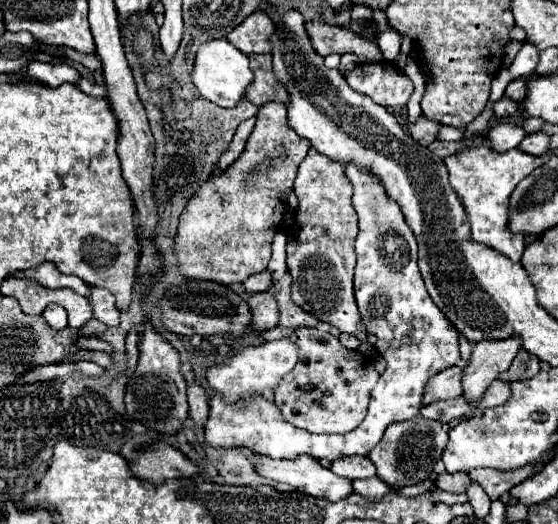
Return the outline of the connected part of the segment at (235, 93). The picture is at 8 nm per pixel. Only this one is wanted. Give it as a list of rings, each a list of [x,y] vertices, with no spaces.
[[[212,40],[212,42],[204,42],[200,46],[200,50],[196,54],[192,80],[194,80],[194,86],[198,88],[198,92],[206,100],[210,100],[222,108],[234,108],[246,96],[246,88],[254,80],[254,74],[250,68],[250,60],[244,52],[240,52],[228,40]]]

